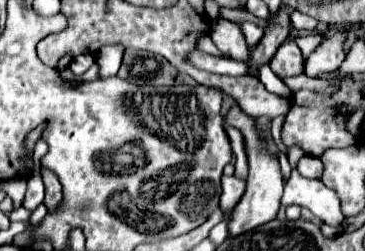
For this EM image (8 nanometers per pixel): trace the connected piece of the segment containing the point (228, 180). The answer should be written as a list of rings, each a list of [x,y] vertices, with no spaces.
[[[222,176],[222,196],[220,196],[220,206],[222,208],[234,208],[240,196],[244,194],[246,182],[238,180],[234,176]]]

